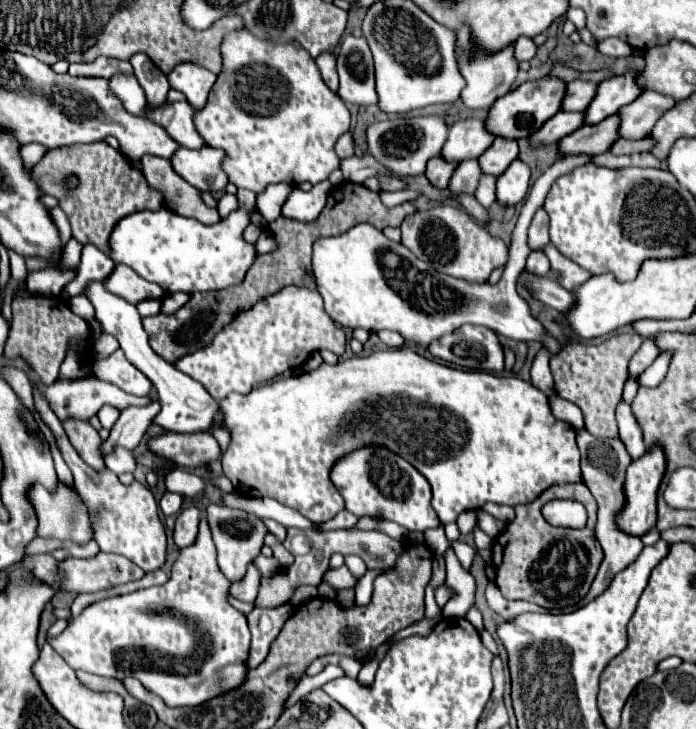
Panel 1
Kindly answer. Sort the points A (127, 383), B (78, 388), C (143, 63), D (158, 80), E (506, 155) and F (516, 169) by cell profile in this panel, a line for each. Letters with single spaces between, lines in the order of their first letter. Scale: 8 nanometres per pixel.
A
B
C D
E
F

